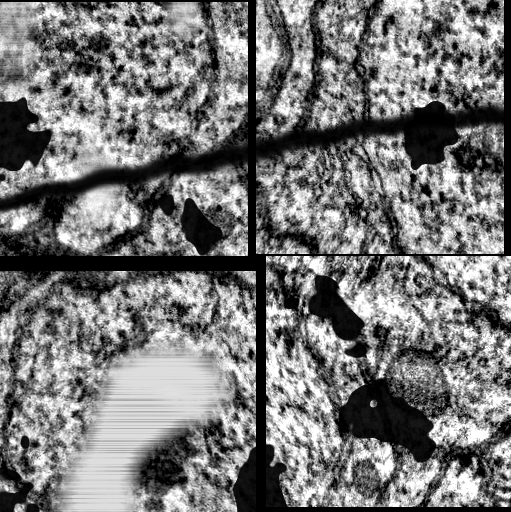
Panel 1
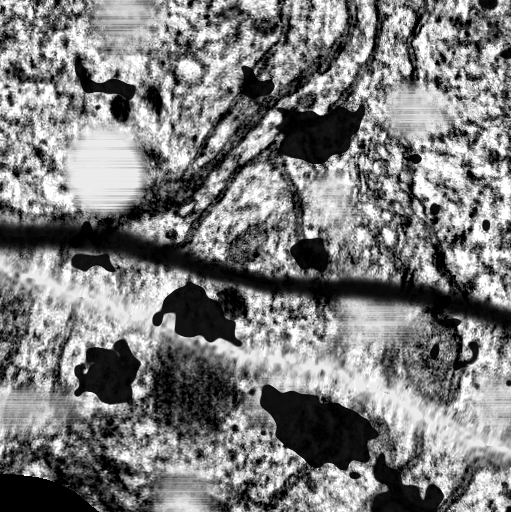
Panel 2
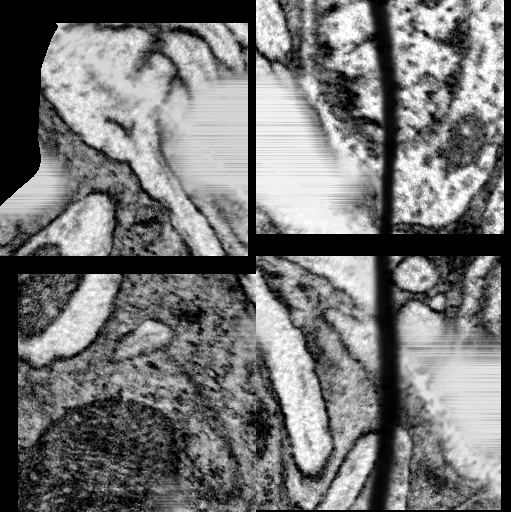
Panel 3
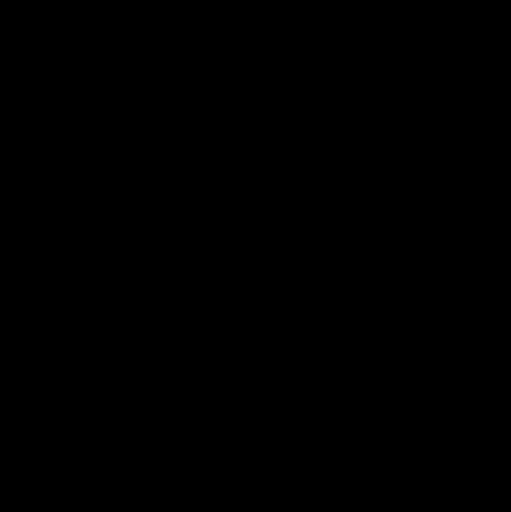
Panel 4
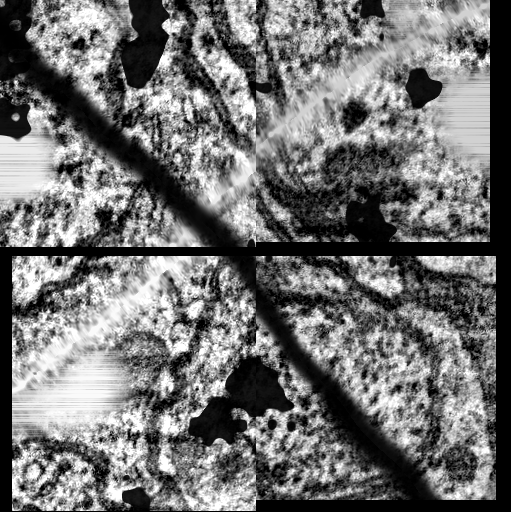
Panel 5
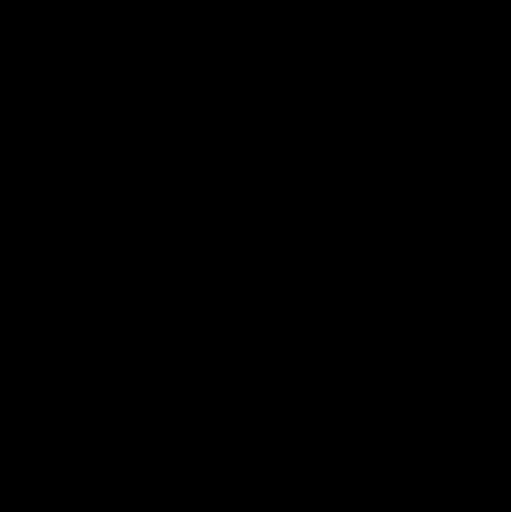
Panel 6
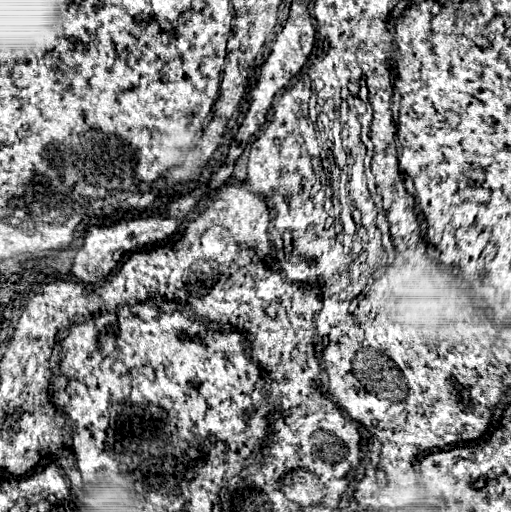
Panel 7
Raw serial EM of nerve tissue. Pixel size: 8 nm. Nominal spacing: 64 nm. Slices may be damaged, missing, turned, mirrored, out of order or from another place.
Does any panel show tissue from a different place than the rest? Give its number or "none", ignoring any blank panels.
3

